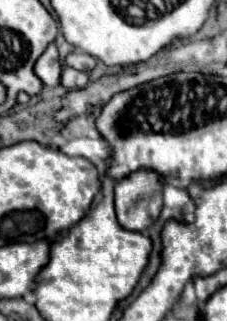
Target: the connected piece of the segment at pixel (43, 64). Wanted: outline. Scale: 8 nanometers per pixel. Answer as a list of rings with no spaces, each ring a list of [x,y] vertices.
[[[51,44],[35,62],[35,74],[37,78],[47,86],[47,88],[55,88],[59,86],[61,80],[61,62],[59,62],[59,54],[57,48]]]

